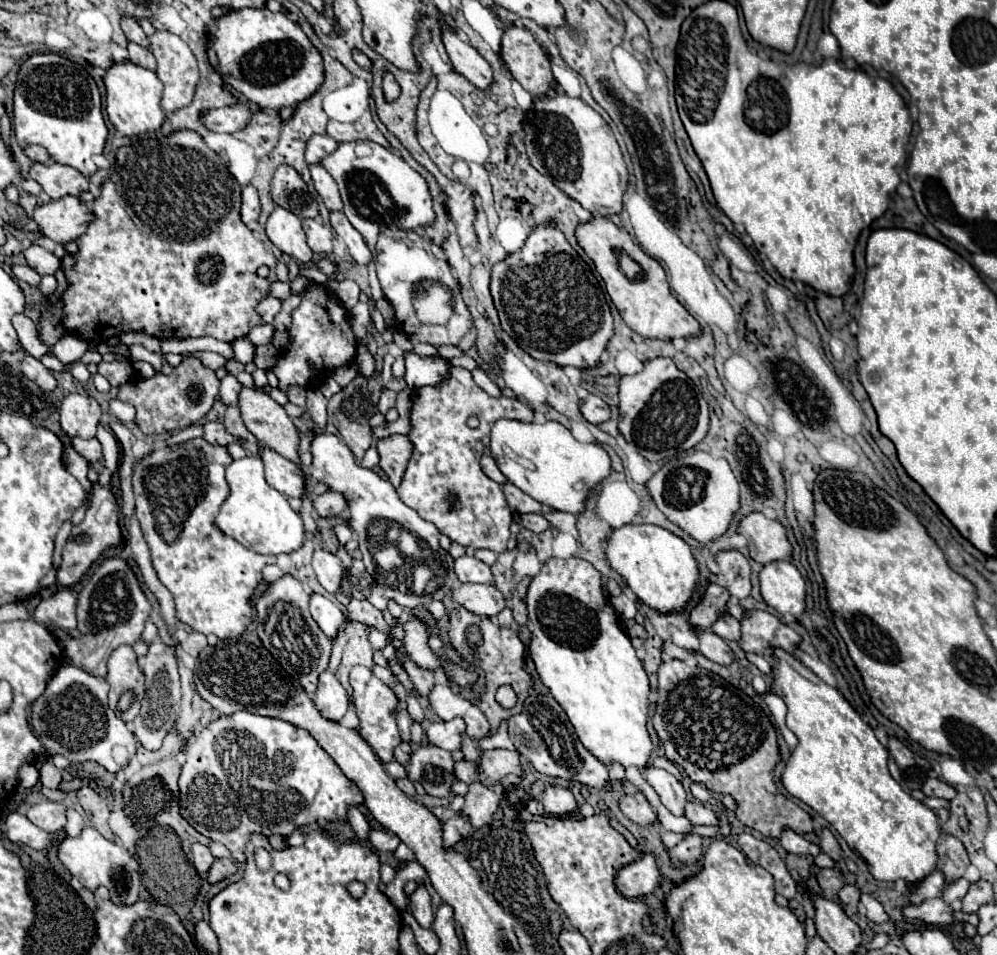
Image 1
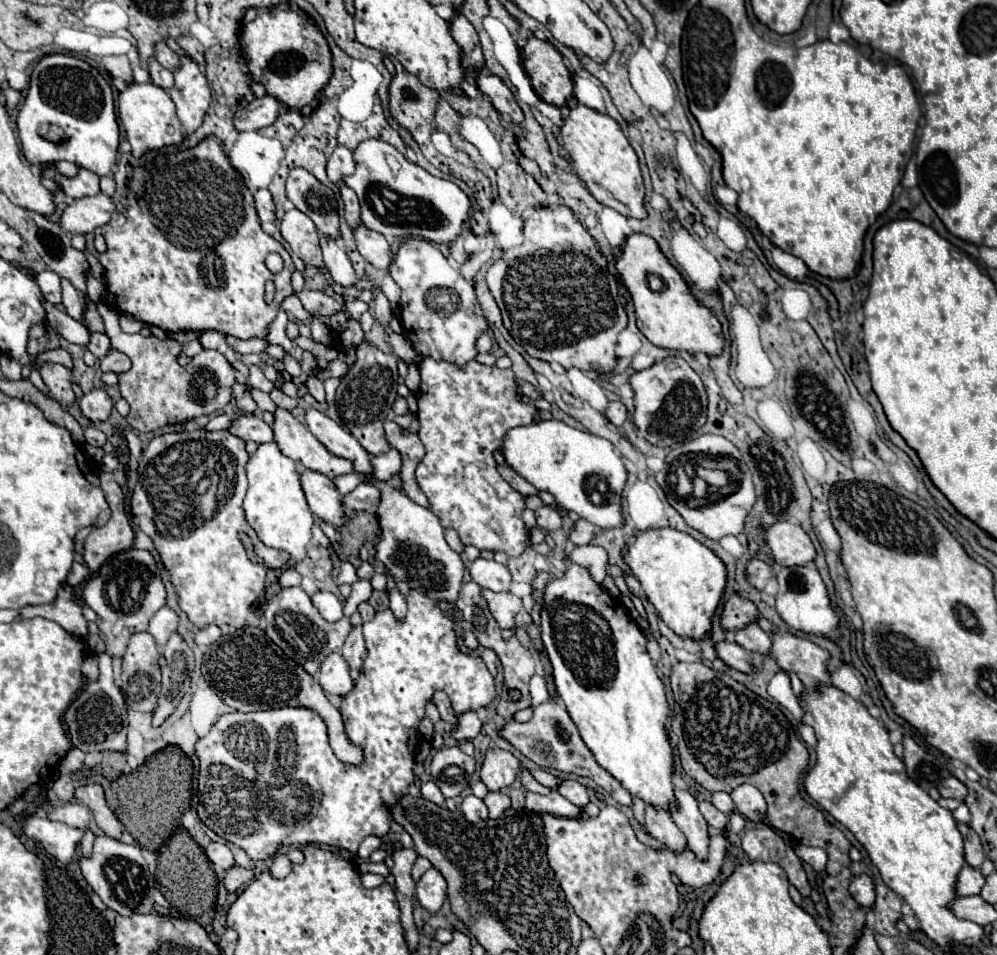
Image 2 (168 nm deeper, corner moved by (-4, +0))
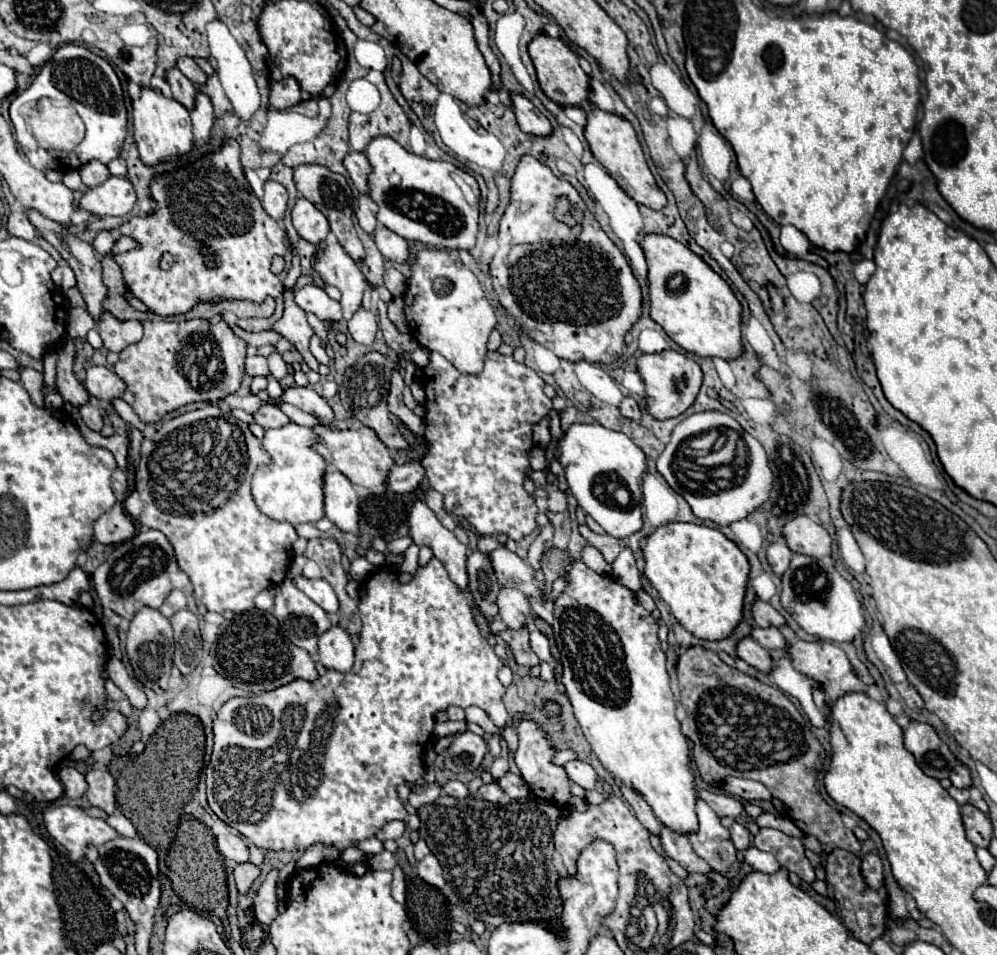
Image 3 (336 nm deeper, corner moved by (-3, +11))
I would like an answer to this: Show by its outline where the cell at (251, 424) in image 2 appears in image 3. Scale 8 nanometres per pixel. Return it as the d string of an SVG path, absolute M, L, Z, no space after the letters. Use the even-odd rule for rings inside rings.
M262 406L258 412L254 412L254 420L256 420L256 424L260 424L266 430L282 428L290 422L290 418L280 408L272 408L272 406Z

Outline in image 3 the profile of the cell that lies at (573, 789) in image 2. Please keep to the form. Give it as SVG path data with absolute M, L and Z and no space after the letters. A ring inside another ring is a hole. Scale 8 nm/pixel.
M572 760L572 762L568 762L564 768L566 768L566 772L568 772L568 776L570 776L572 782L580 784L580 786L586 788L586 790L594 790L594 788L596 788L598 774L596 774L596 770L594 770L588 762Z

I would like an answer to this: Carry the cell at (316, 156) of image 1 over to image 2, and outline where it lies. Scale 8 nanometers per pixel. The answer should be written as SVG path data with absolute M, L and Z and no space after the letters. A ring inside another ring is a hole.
M339 145L335 149L335 153L331 153L331 157L327 159L327 177L333 183L343 185L343 183L339 183L343 179L343 175L351 175L353 171L355 171L355 161L353 161L351 149Z

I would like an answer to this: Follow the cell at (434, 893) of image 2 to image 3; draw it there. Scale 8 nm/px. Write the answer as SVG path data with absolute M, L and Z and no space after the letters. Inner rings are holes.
M434 854L424 856L418 864L416 864L416 872L422 880L426 880L428 884L442 888L444 886L444 876L442 876L442 866L438 862L438 858Z

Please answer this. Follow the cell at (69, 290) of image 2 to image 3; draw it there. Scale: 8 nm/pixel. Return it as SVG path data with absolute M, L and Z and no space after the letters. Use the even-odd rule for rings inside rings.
M72 308L68 312L68 322L66 322L66 330L70 334L70 338L80 338L86 340L86 334L96 326L94 318L90 318L90 314L82 308Z

